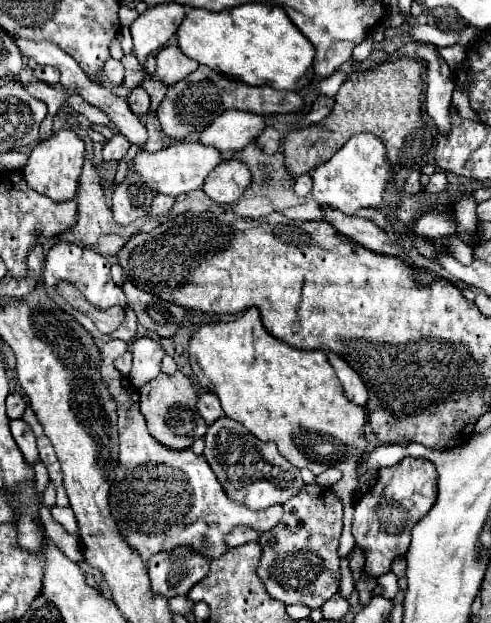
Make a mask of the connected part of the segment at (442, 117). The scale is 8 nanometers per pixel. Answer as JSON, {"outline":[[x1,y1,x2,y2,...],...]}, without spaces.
{"outline":[[416,44,416,54,426,62,426,110,436,122,438,130,450,132,450,100,454,92,454,76,432,44]]}

